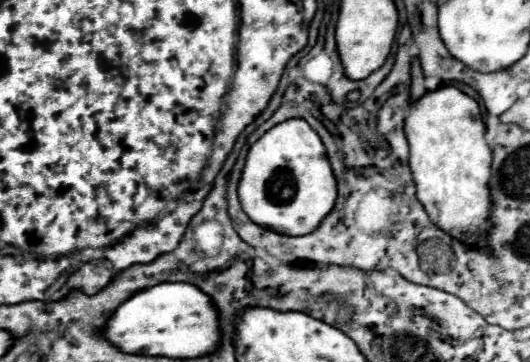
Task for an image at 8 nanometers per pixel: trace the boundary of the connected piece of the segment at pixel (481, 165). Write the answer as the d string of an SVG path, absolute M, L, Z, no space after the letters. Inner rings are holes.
M444 84L418 98L410 106L404 122L404 134L410 144L410 170L416 182L418 200L438 228L470 246L484 244L490 210L488 180L492 152L486 144L484 132L486 126L478 102L452 84Z

